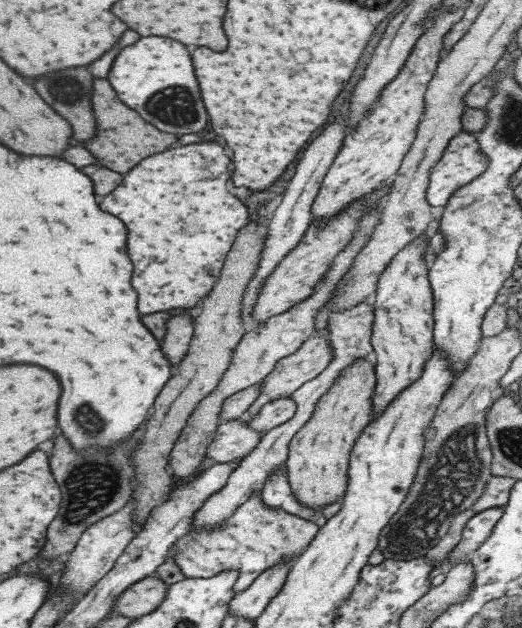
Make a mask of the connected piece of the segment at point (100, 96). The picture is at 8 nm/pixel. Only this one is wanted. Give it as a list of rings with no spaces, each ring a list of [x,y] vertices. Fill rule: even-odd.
[[[96,80],[96,90],[94,90],[94,98],[92,98],[92,105],[94,105],[94,113],[96,113],[96,123],[99,126],[98,137],[102,138],[104,142],[100,142],[102,150],[106,150],[106,154],[112,154],[112,160],[98,160],[100,164],[126,174],[130,172],[136,164],[140,164],[140,158],[148,158],[152,154],[164,152],[168,150],[172,144],[178,142],[176,134],[166,134],[162,130],[158,130],[154,124],[146,122],[136,110],[132,110],[130,106],[126,106],[116,90],[112,88],[112,84],[108,80]],[[120,158],[120,160],[118,160]]]

